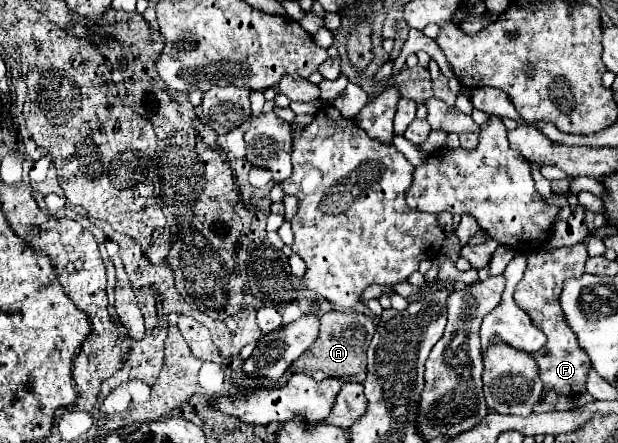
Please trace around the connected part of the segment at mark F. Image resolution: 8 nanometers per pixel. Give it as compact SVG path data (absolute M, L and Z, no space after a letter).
M576 244L570 248L558 248L552 252L536 252L528 256L528 266L524 272L524 278L516 286L514 300L516 304L532 318L534 326L540 326L540 330L546 334L548 342L532 354L538 364L538 374L544 384L542 396L548 392L556 392L566 398L576 398L586 394L584 382L588 378L588 370L592 370L592 362L584 350L580 350L578 338L572 332L570 326L566 326L562 308L560 308L560 292L568 278L580 278L584 274L584 262L588 254L584 244Z

